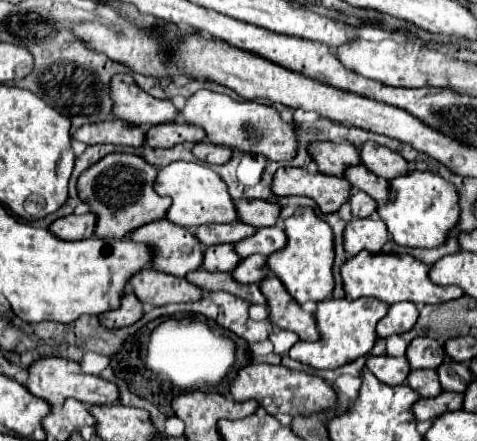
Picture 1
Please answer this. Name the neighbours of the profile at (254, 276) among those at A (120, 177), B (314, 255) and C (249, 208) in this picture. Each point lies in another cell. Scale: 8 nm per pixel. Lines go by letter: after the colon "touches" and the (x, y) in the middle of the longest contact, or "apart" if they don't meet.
A: apart
B: touches (267, 266)
C: apart

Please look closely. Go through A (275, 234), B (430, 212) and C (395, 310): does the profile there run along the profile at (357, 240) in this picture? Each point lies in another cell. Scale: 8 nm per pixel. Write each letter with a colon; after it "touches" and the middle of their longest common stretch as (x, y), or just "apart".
A: apart
B: touches (384, 224)
C: apart

